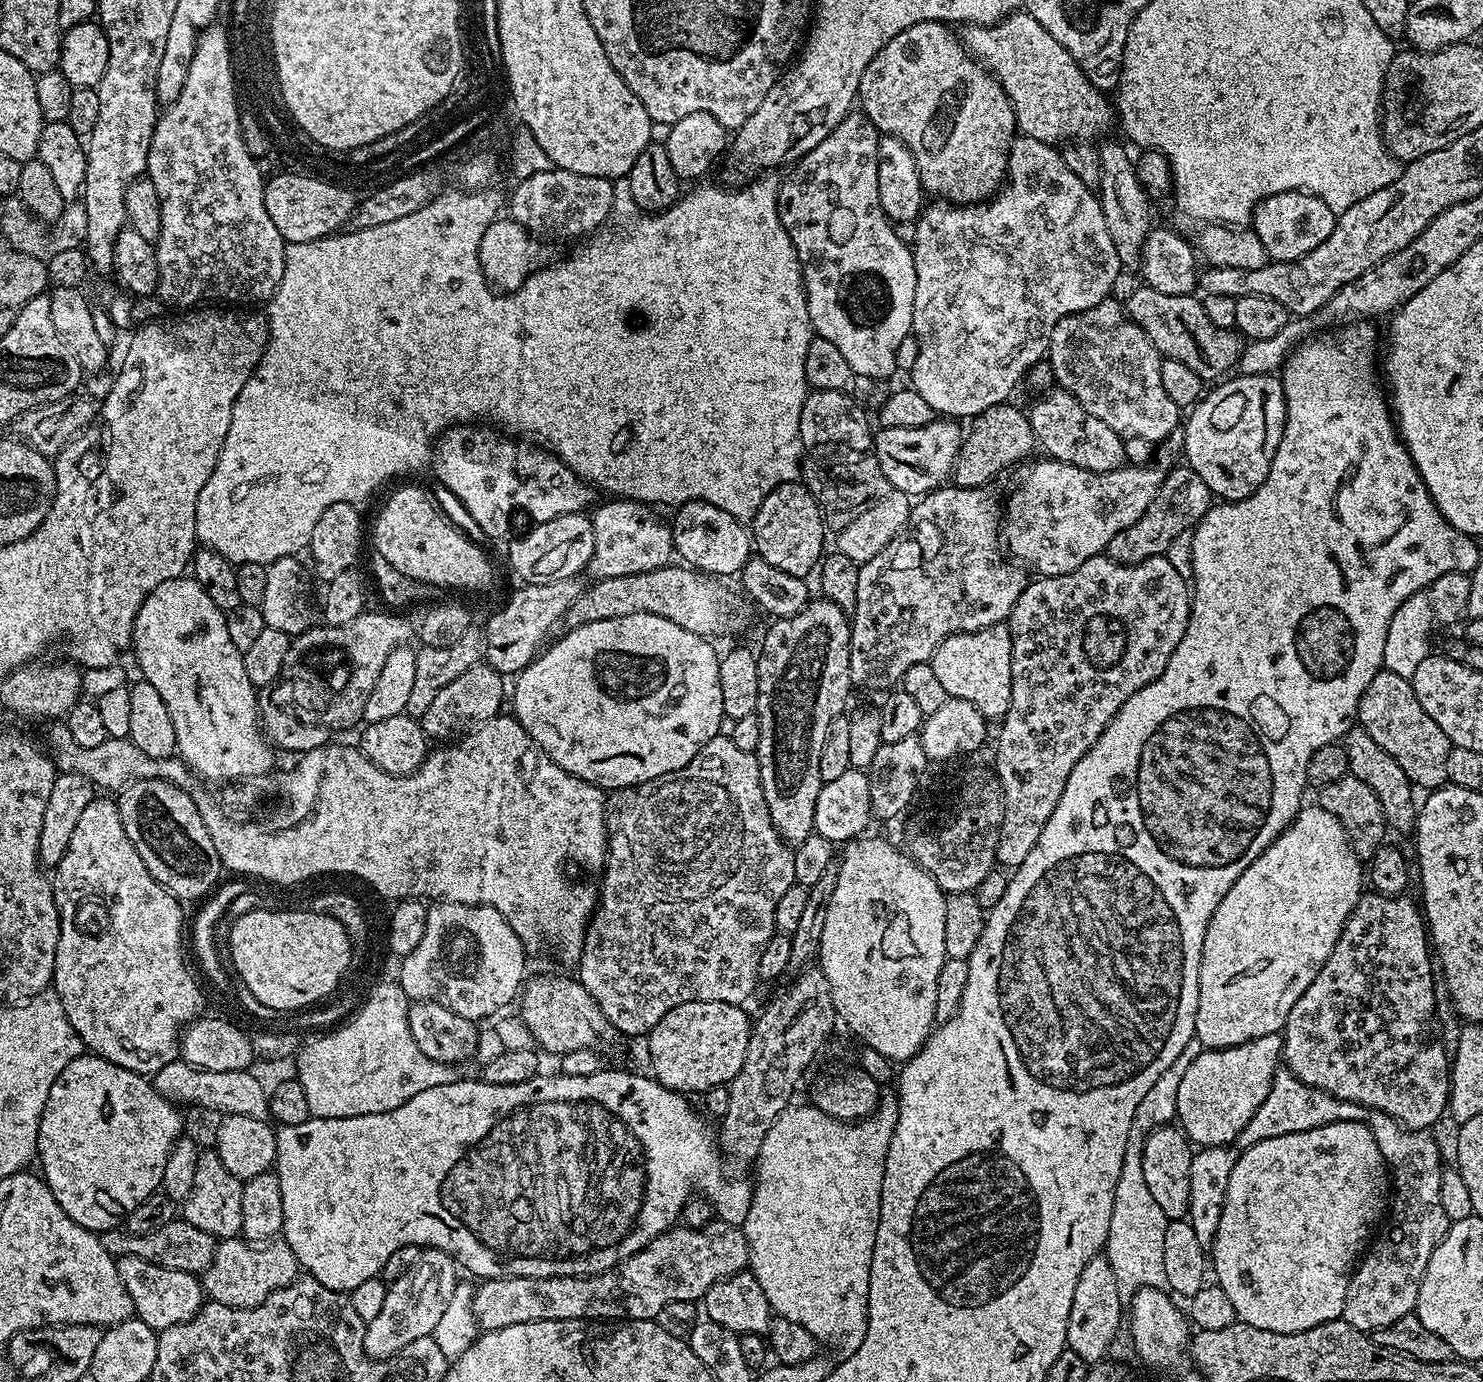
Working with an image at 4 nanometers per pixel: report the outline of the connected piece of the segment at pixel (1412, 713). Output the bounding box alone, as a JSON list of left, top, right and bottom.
[1358,670,1454,789]

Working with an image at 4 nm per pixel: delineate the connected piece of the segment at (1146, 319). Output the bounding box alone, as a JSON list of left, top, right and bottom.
[1128,287,1245,382]

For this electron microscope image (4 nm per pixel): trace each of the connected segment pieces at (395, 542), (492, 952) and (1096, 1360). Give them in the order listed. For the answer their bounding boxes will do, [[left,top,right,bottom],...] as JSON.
[[375,488,492,592],[398,900,526,1022],[1066,1255,1126,1366]]

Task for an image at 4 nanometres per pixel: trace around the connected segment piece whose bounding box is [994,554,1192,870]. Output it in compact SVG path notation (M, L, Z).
M1101 554L1082 562L1082 566L1078 566L1078 570L1070 570L1070 574L1040 576L1024 587L1006 621L1012 635L1012 689L1008 713L1002 717L1002 723L999 725L1000 737L996 740L996 764L994 763L994 771L1000 779L1000 789L1004 795L1004 813L996 842L996 863L1001 869L1014 870L1022 866L1022 862L1026 862L1026 854L1034 850L1038 834L1042 834L1050 814L1054 814L1054 806L1058 806L1058 798L1062 798L1062 790L1066 786L1066 778L1070 778L1070 770L1074 770L1077 762L1088 753L1090 746L1102 734L1102 730L1116 717L1116 711L1124 705L1126 698L1130 698L1142 686L1158 679L1162 670L1166 670L1170 654L1174 654L1178 642L1182 642L1186 634L1191 609L1189 581L1182 574L1178 574L1174 566L1170 566L1167 555L1146 558L1137 564L1119 564L1107 554Z

